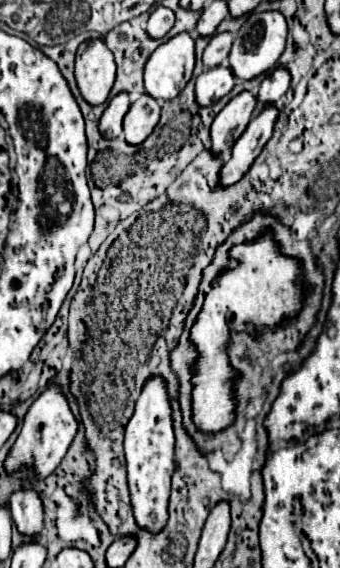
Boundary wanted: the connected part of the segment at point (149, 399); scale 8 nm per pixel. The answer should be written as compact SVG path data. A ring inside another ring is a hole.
M151 377L143 387L131 421L125 427L125 457L133 517L139 529L145 529L149 533L159 533L167 525L171 475L175 471L173 445L175 437L171 427L171 407L165 383L159 377Z

